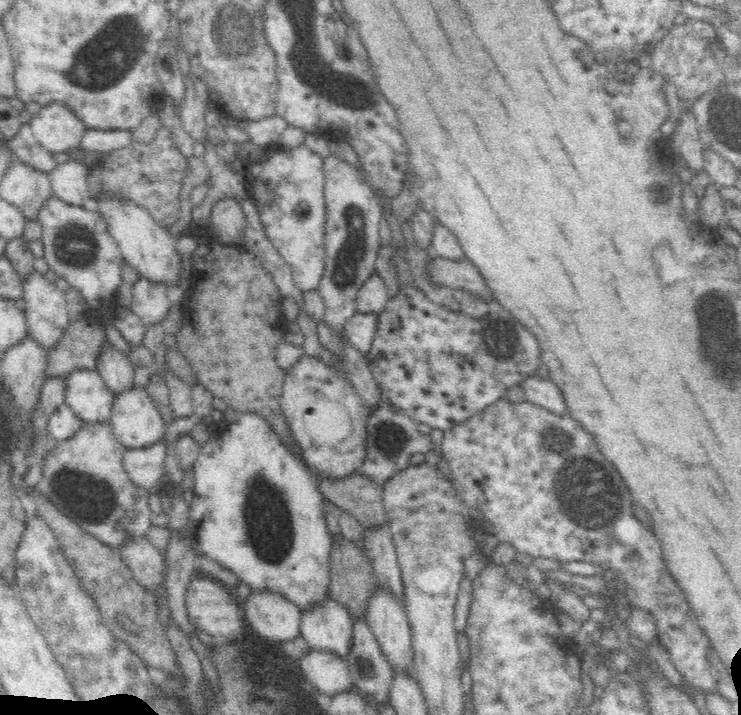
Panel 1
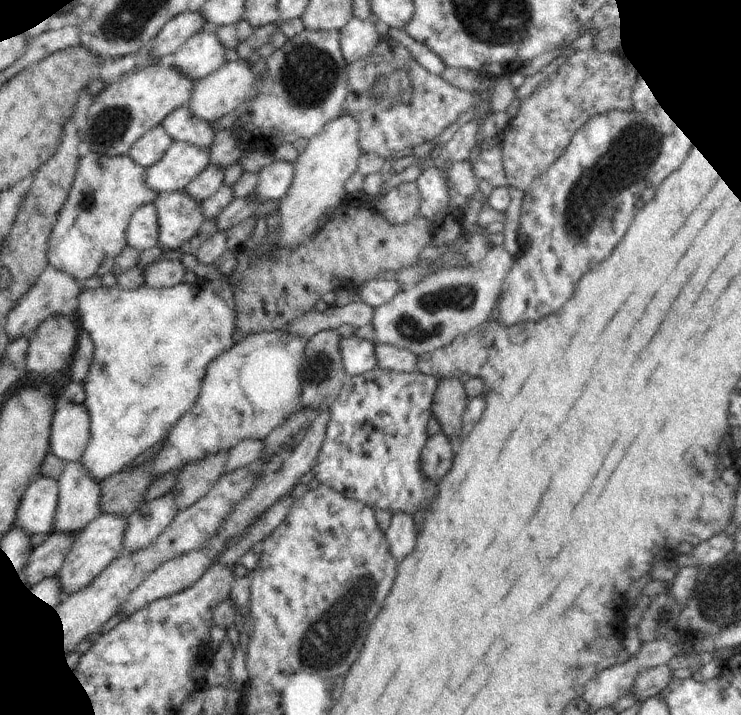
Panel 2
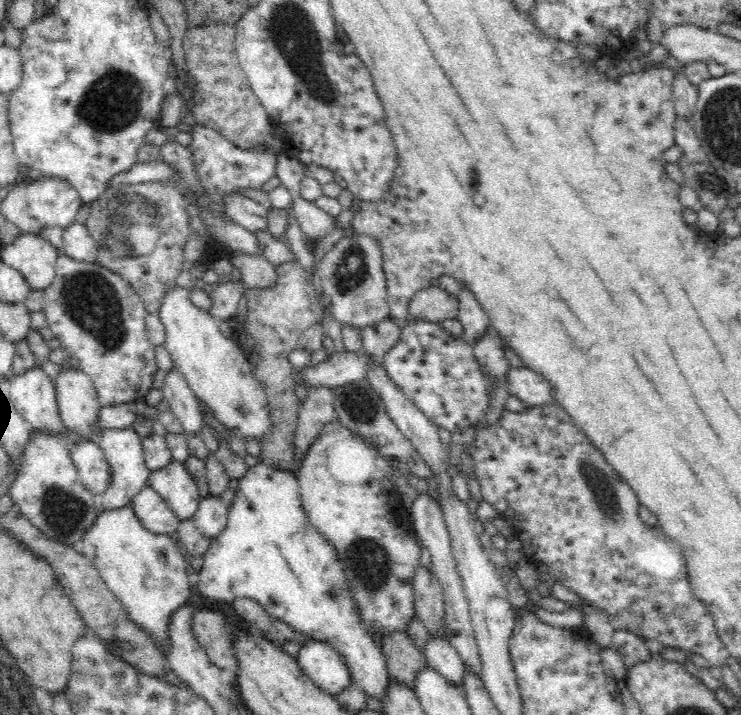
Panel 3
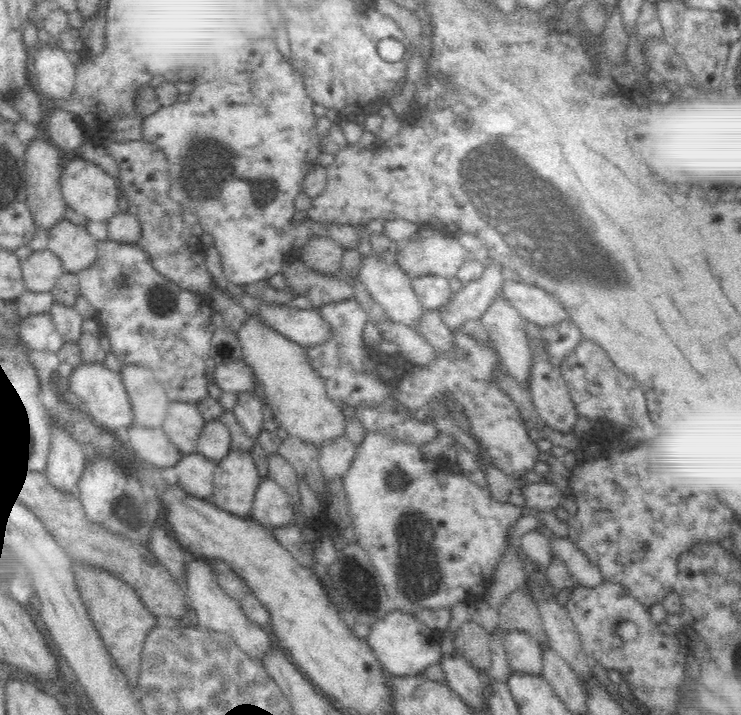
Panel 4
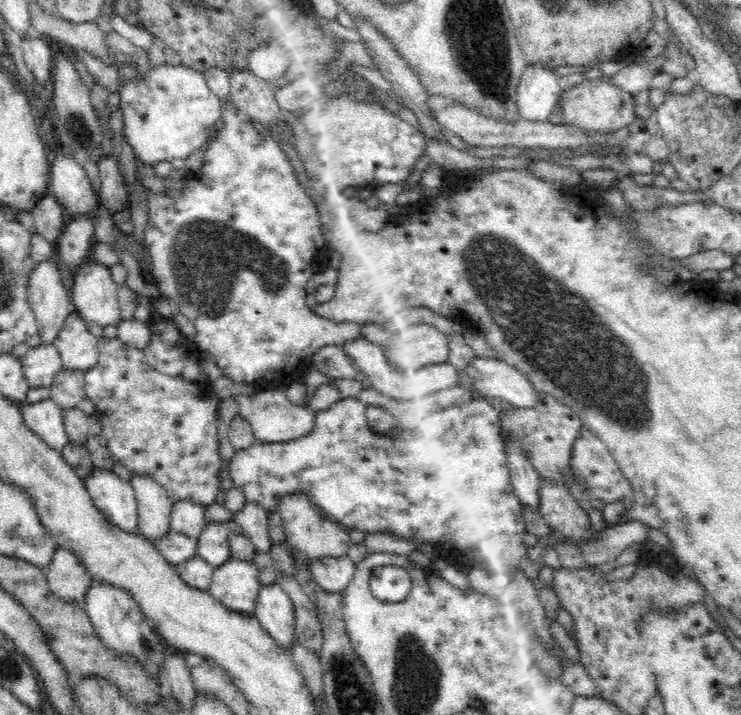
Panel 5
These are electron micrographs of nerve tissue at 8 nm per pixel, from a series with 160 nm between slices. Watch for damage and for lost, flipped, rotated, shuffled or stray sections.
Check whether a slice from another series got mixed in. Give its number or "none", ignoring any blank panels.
none

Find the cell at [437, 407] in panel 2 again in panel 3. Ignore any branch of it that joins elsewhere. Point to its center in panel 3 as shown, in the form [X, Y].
[432, 304]

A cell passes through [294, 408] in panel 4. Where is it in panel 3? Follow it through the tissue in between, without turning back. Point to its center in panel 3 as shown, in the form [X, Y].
[218, 371]

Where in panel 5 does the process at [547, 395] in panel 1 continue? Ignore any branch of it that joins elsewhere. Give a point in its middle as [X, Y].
[494, 379]

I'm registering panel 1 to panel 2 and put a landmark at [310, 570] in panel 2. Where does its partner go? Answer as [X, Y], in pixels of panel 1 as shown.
[517, 476]

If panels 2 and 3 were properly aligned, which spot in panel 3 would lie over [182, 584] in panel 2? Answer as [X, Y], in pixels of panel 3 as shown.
[500, 622]

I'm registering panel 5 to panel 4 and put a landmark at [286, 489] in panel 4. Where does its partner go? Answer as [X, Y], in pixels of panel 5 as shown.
[282, 588]

